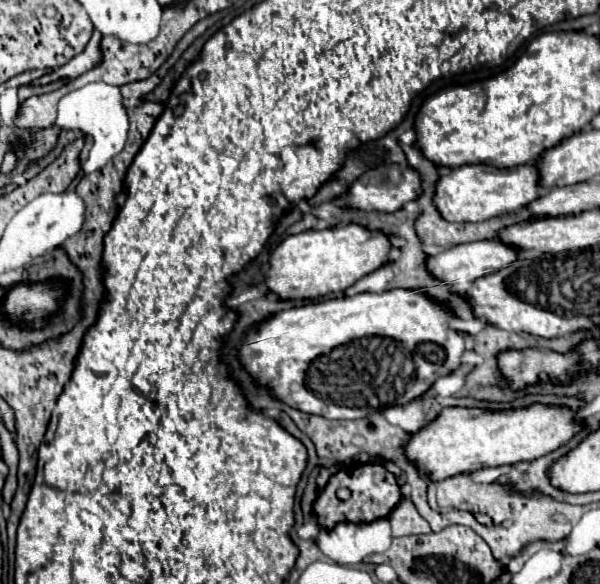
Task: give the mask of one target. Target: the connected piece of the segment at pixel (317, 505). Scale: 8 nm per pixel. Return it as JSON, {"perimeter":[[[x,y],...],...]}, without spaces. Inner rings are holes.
{"perimeter":[[[366,463],[358,465],[352,471],[340,469],[336,475],[330,477],[326,487],[320,491],[318,499],[314,501],[314,515],[318,519],[318,525],[322,529],[332,529],[340,521],[350,521],[350,523],[372,523],[376,519],[388,517],[392,513],[394,505],[400,501],[400,487],[396,483],[396,477],[388,473],[382,465],[376,463]],[[340,487],[348,487],[352,491],[352,499],[348,501],[338,501],[336,491]]]}

